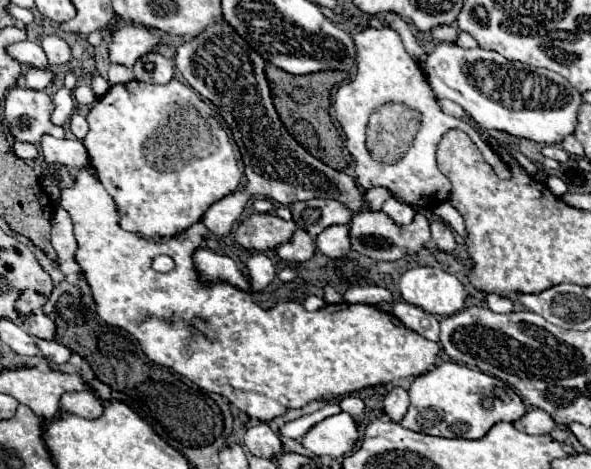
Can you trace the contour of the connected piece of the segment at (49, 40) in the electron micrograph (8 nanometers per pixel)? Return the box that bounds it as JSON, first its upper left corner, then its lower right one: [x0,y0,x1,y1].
[40,34,72,66]

